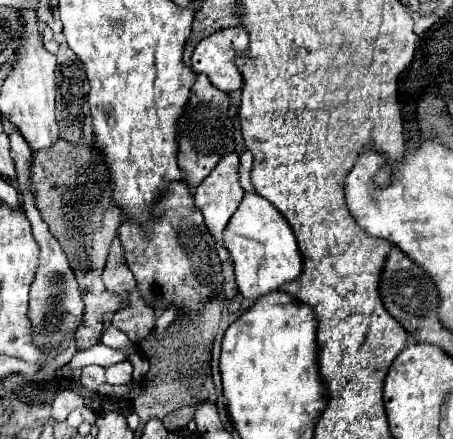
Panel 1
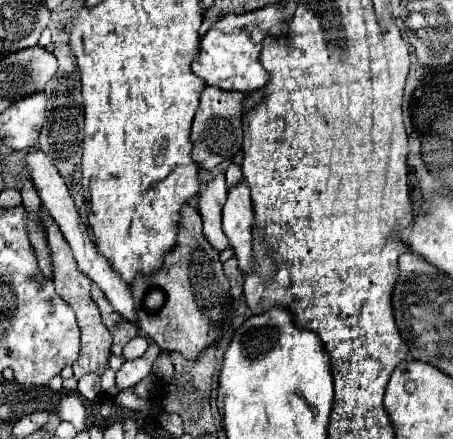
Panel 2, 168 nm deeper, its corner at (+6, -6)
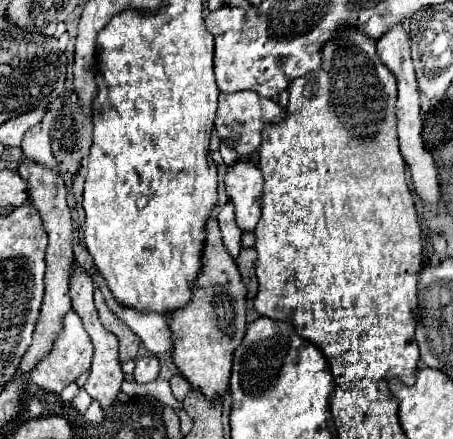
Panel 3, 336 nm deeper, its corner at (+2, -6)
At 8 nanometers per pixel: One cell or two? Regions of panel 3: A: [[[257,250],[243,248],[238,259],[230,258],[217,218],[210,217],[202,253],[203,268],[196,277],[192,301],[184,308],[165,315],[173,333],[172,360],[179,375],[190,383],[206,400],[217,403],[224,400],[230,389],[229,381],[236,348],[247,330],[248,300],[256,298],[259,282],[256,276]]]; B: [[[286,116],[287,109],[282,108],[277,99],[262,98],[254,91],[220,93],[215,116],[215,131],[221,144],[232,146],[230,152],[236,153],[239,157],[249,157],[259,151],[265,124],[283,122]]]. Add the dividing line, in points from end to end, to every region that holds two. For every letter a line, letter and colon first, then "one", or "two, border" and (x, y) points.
A: two, border (235, 259), (235, 264), (245, 286), (248, 299)
B: one

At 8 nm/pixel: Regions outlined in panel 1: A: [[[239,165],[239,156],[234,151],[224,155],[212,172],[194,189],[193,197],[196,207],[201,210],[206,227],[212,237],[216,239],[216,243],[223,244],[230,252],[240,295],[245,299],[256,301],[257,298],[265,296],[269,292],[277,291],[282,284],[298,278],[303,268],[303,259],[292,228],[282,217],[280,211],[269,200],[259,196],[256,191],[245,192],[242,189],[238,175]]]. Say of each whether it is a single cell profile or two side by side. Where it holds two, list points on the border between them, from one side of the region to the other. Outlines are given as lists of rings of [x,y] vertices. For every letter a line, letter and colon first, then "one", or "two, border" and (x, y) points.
A: two, border (245, 192), (223, 229), (222, 243)

